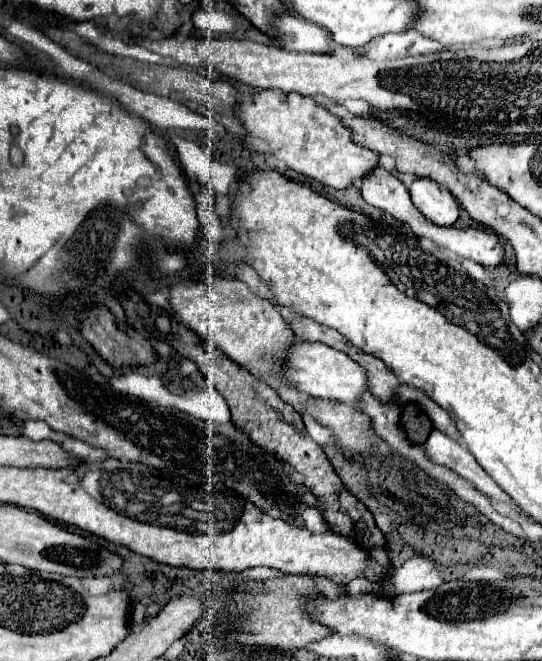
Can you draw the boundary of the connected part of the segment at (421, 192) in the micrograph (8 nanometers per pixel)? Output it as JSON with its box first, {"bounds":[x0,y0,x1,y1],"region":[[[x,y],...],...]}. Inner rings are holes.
{"bounds":[409,178,459,226],"region":[[[415,178],[409,186],[415,208],[437,226],[453,226],[459,218],[459,204],[453,194],[431,178]]]}

